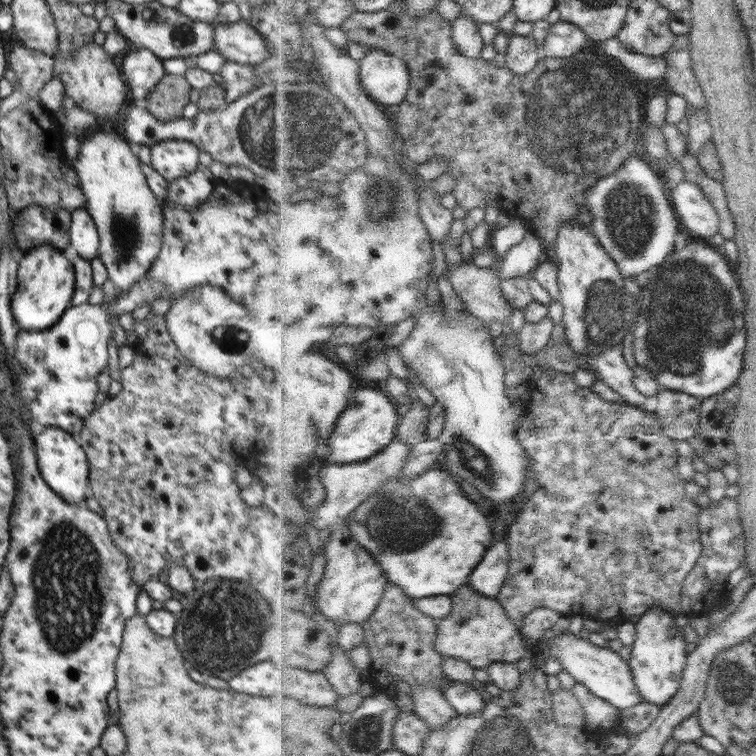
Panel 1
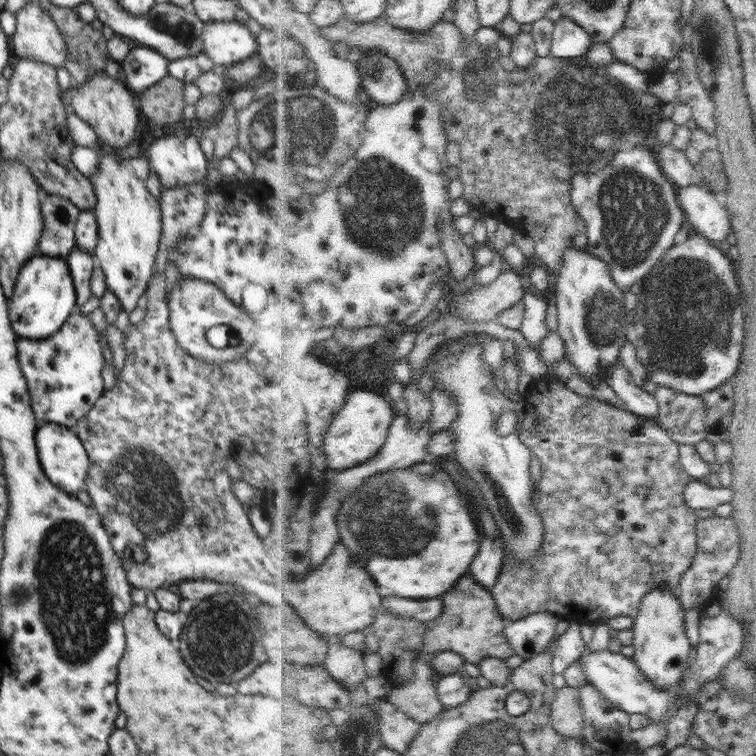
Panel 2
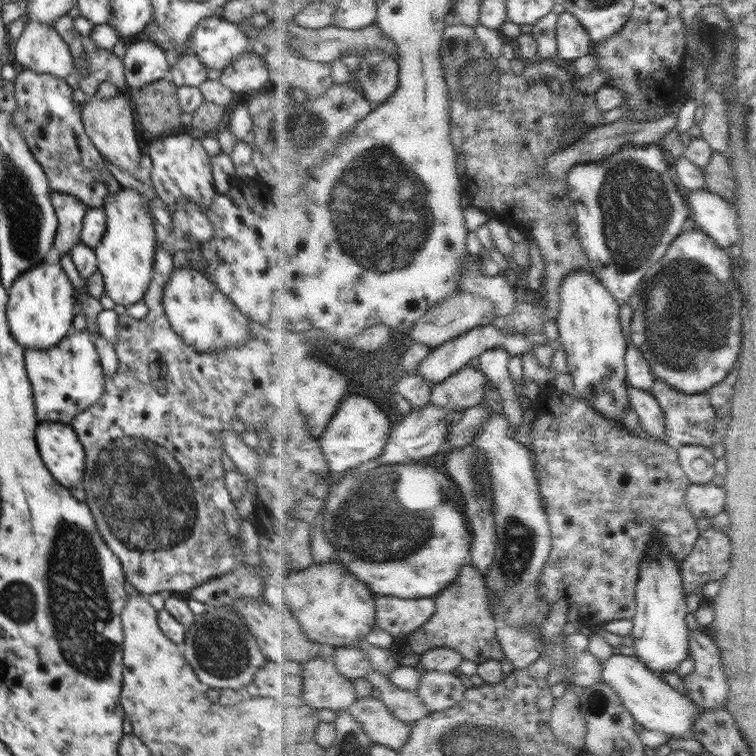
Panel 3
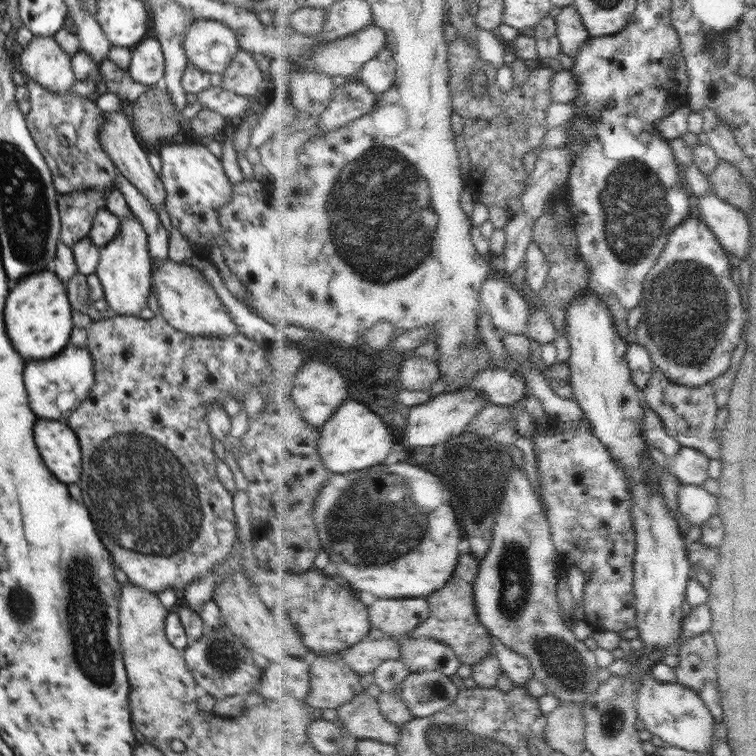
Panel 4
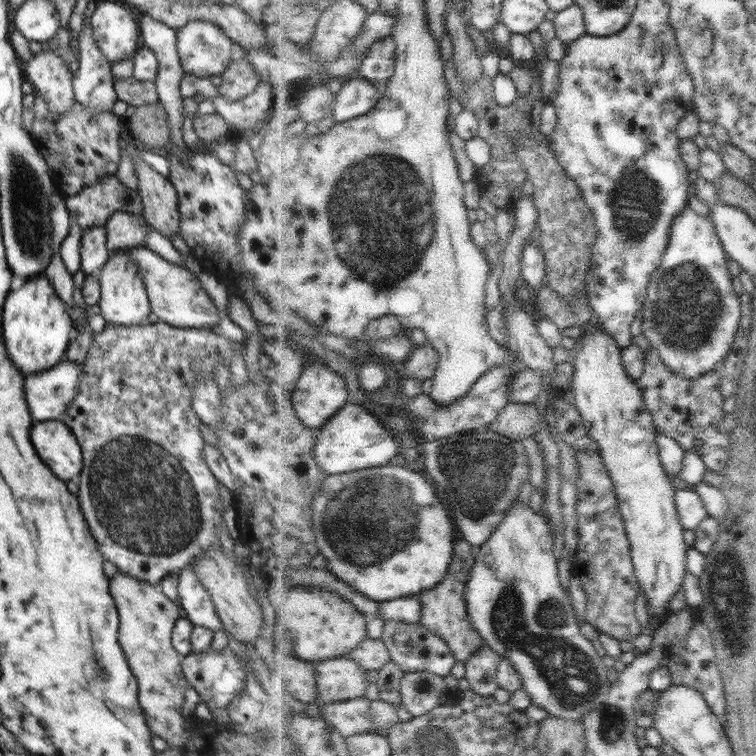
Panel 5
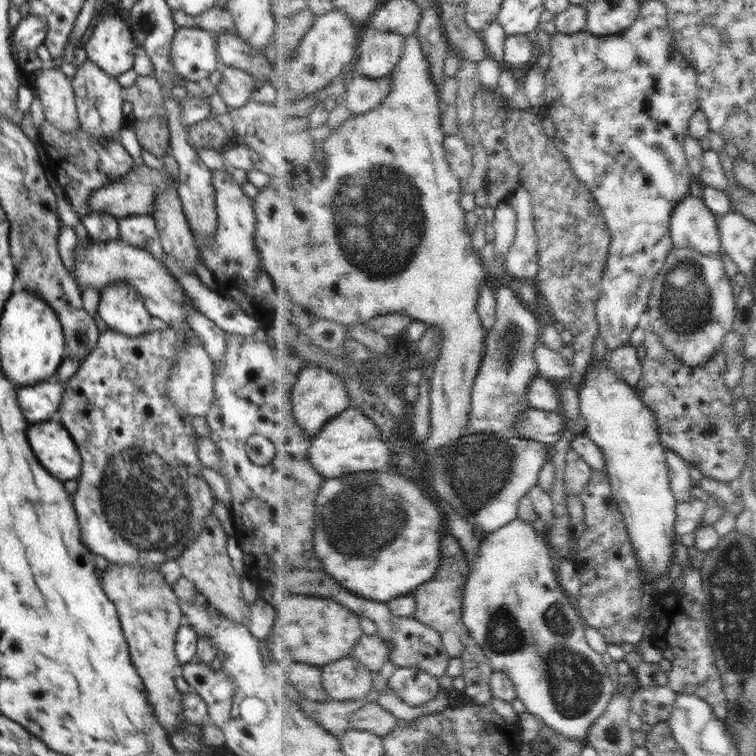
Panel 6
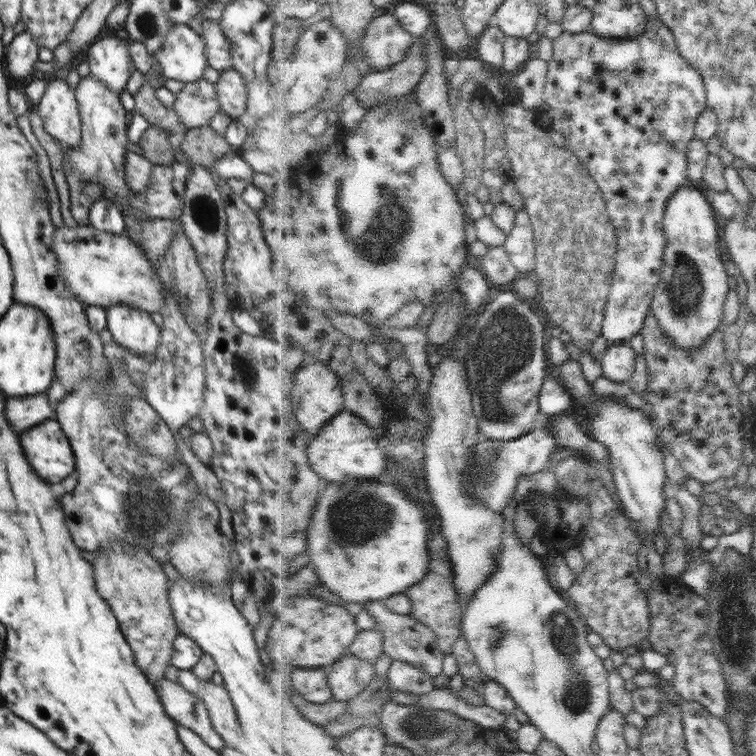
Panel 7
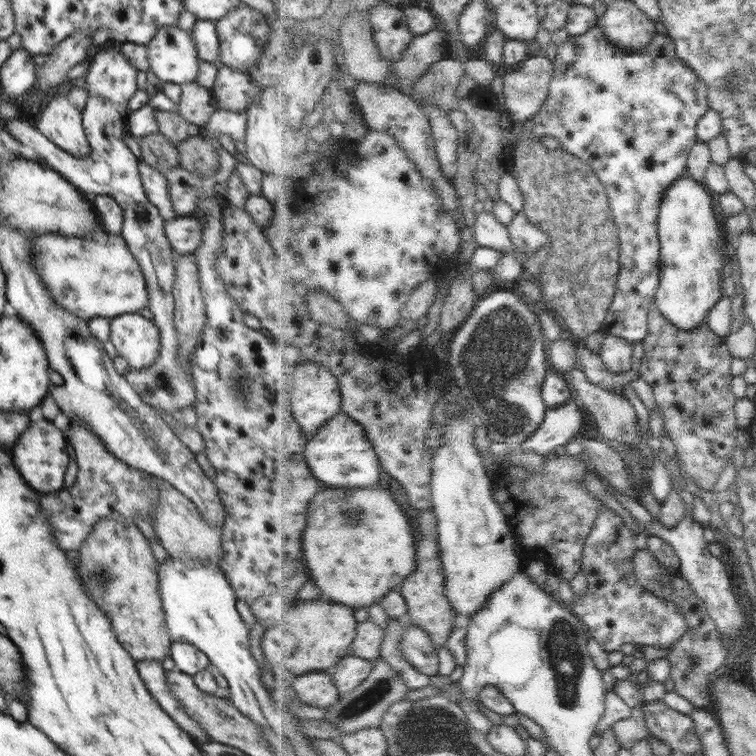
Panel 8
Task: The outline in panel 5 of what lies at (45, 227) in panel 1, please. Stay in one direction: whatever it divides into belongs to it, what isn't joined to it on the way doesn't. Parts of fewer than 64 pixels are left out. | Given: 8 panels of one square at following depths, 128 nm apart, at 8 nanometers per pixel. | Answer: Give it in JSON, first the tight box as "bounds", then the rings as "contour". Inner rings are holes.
{"bounds":[65,175,143,232],"contour":[[[117,175],[103,178],[101,182],[81,189],[78,194],[65,196],[66,206],[69,216],[74,217],[75,221],[81,226],[83,232],[94,225],[104,225],[112,216],[112,213],[120,210],[127,213],[137,213],[143,210],[143,200],[136,191],[129,189]]]}

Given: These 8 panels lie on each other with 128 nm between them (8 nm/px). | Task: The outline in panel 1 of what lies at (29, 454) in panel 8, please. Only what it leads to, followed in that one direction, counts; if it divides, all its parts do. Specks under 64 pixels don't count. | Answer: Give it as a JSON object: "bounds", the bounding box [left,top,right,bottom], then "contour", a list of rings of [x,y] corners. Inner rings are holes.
{"bounds":[33,426,89,505],"contour":[[[52,426],[46,427],[43,432],[33,436],[35,454],[37,456],[37,470],[46,481],[46,484],[61,499],[70,504],[79,503],[83,505],[84,499],[89,494],[89,464],[78,440],[63,428]]]}

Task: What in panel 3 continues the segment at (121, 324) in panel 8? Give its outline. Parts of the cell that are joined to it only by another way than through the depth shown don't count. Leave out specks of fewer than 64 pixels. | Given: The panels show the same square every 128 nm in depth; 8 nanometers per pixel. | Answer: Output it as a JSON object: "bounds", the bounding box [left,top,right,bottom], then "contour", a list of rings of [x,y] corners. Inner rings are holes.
{"bounds":[95,187,160,306],"contour":[[[121,187],[120,193],[111,195],[110,191],[105,198],[102,208],[106,211],[107,227],[102,240],[95,246],[97,268],[101,272],[105,294],[110,296],[115,304],[130,306],[140,302],[146,294],[153,277],[155,250],[160,237],[159,226],[151,218],[149,203],[138,191],[129,187]]]}

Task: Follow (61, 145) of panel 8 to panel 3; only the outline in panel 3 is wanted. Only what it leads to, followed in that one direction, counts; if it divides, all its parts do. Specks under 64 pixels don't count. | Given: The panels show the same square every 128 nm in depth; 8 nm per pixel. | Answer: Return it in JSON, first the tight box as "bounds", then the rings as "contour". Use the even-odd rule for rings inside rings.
{"bounds":[14,20,75,78],"contour":[[[25,20],[24,32],[14,44],[15,62],[40,74],[66,78],[74,72],[75,62],[67,42],[52,25]]]}

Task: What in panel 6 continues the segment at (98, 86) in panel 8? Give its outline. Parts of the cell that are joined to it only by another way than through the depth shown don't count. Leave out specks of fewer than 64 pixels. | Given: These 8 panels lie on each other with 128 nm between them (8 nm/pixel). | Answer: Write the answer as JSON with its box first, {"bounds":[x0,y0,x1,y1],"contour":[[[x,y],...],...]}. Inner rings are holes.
{"bounds":[84,12,135,77],"contour":[[[105,12],[84,46],[87,58],[114,77],[133,68],[135,48],[130,27],[119,16]]]}

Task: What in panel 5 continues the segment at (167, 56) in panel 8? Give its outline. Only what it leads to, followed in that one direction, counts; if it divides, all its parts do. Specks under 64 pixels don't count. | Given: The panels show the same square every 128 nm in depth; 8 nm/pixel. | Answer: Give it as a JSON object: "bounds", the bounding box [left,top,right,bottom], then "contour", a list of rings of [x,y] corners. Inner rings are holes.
{"bounds":[176,20,237,78],"contour":[[[190,20],[188,24],[176,30],[177,53],[184,74],[193,74],[202,78],[221,75],[235,57],[237,45],[223,30],[208,21]]]}

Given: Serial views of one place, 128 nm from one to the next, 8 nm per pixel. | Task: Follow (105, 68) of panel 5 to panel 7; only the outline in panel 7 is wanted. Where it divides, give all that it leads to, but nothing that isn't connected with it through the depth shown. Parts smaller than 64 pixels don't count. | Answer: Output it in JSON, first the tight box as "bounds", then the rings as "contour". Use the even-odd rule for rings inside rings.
{"bounds":[69,74,133,202],"contour":[[[89,74],[80,79],[75,97],[79,104],[81,144],[77,148],[70,148],[69,166],[79,172],[83,180],[101,184],[107,197],[129,202],[133,190],[124,178],[128,116],[120,102],[120,95]]]}

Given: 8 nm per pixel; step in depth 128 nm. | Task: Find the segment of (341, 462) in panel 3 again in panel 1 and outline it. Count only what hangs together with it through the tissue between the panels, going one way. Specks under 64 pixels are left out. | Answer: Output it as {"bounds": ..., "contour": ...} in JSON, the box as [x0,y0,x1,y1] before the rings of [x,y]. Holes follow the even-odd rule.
{"bounds":[330,388,405,465],"contour":[[[364,388],[352,398],[348,410],[341,414],[332,435],[332,456],[330,461],[346,465],[365,462],[379,455],[397,438],[397,431],[405,410],[385,392],[384,388]]]}

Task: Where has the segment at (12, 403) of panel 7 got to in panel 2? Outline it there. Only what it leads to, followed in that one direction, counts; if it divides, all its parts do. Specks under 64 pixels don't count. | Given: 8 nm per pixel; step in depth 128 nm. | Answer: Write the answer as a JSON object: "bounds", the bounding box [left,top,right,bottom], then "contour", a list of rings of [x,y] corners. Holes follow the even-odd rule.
{"bounds":[17,310,105,429],"contour":[[[74,310],[58,333],[42,340],[17,337],[17,361],[26,377],[38,424],[56,423],[74,429],[78,420],[103,396],[102,371],[105,359],[98,333],[87,316]]]}

